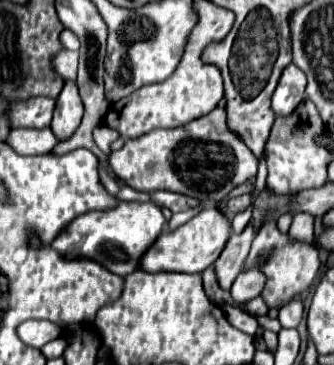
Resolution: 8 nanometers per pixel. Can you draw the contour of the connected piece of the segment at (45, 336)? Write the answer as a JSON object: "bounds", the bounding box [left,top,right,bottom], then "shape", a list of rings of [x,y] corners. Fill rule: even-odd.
{"bounds":[17,320,61,348],"shape":[[[27,320],[17,328],[17,336],[31,348],[41,348],[61,336],[61,328],[49,320]]]}

